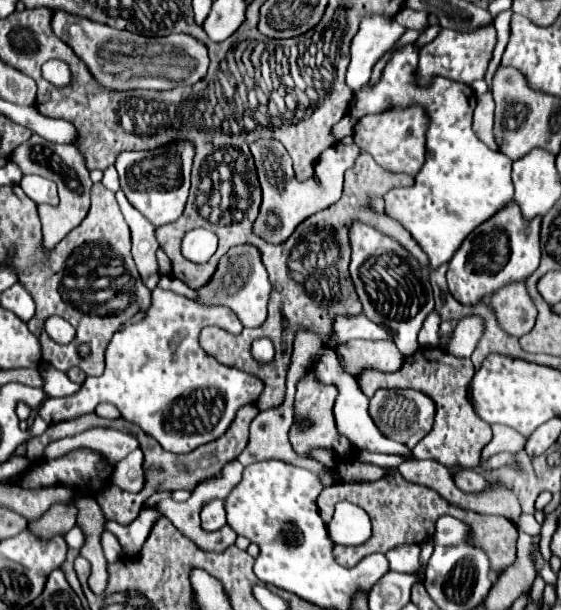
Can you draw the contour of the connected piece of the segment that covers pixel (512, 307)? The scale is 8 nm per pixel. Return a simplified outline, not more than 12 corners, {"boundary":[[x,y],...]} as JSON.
{"boundary":[[525,279],[495,293],[499,325],[515,337],[533,329],[537,309]]}

